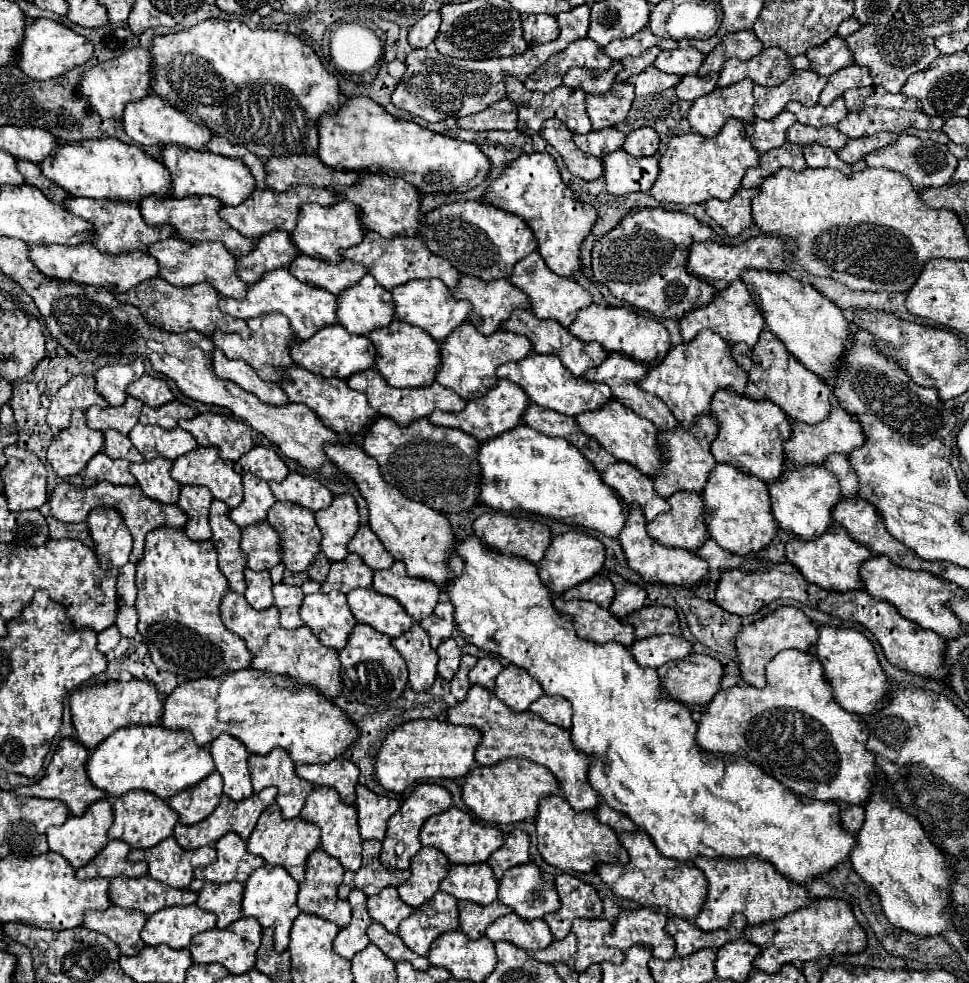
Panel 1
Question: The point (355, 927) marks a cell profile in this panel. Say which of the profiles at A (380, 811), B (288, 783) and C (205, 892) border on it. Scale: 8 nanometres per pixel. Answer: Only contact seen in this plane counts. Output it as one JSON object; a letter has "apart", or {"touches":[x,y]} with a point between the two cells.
{"A":"apart","B":"apart","C":"apart"}

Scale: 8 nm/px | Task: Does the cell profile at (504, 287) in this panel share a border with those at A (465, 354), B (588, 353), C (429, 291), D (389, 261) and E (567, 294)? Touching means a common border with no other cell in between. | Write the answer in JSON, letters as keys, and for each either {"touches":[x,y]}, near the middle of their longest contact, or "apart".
{"A":{"touches":[481,332]},"B":{"touches":[510,314]},"C":{"touches":[464,300]},"D":{"touches":[458,282]},"E":{"touches":[521,290]}}

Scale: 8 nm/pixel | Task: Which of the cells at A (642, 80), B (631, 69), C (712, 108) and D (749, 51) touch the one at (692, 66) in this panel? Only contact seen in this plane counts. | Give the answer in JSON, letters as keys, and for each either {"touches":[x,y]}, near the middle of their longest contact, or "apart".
{"A":{"touches":[667,72]},"B":{"touches":[656,57]},"C":"apart","D":{"touches":[700,65]}}

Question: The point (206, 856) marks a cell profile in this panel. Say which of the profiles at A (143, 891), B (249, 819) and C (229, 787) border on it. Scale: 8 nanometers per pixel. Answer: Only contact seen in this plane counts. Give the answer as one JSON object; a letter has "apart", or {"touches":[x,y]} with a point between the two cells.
{"A":{"touches":[166,884]},"B":{"touches":[189,850]},"C":"apart"}

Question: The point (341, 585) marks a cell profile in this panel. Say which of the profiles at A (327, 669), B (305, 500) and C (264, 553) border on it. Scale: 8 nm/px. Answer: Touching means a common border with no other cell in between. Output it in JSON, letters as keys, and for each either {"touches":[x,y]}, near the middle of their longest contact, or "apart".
{"A":"apart","B":"apart","C":"apart"}

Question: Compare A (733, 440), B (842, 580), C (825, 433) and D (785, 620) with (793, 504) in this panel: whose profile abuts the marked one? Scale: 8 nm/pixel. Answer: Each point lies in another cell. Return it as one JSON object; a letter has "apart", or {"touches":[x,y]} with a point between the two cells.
{"A":{"touches":[781,476]},"B":{"touches":[816,537]},"C":{"touches":[804,466]},"D":"apart"}

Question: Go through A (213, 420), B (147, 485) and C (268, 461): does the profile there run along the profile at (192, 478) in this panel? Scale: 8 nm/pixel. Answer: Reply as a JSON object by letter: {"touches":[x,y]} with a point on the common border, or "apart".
{"A":{"touches":[217,452]},"B":{"touches":[172,476]},"C":{"touches":[235,470]}}

